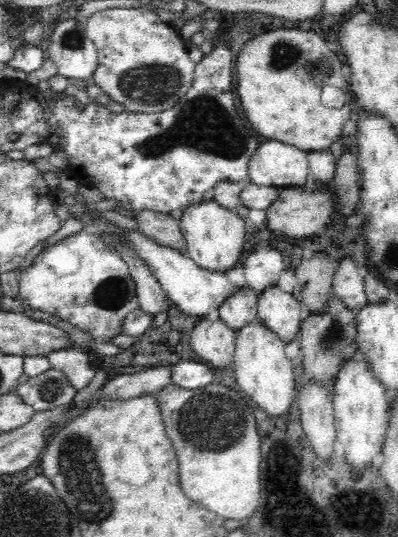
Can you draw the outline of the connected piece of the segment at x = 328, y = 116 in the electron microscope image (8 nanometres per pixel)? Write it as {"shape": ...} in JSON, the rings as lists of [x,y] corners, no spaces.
{"shape":[[[290,25],[282,28],[269,26],[264,28],[261,33],[255,32],[252,36],[249,35],[239,50],[237,55],[237,67],[235,67],[235,73],[237,75],[237,97],[239,97],[241,109],[243,109],[243,113],[245,113],[245,119],[249,121],[249,126],[253,131],[257,131],[259,135],[267,137],[268,140],[282,141],[304,152],[323,151],[323,149],[328,149],[331,143],[333,143],[339,135],[342,135],[343,123],[349,122],[351,117],[351,104],[349,98],[346,99],[344,103],[341,103],[341,107],[337,108],[326,107],[323,104],[323,99],[321,99],[325,87],[335,87],[335,89],[339,89],[339,91],[348,92],[346,81],[342,76],[343,69],[341,69],[340,60],[338,55],[327,47],[327,43],[313,31],[302,31]]]}

